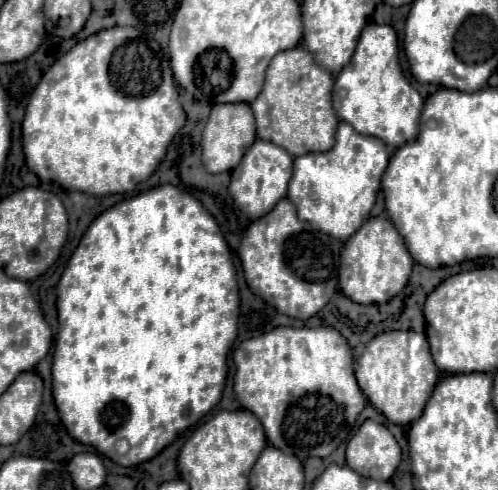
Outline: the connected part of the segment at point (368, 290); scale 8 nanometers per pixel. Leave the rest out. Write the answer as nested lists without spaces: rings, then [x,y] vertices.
[[[382,217],[368,219],[342,247],[340,253],[340,289],[360,305],[386,303],[396,297],[408,283],[412,271],[412,257],[396,227]]]

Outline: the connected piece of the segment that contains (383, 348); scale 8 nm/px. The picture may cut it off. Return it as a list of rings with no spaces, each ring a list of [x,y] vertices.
[[[392,330],[376,335],[356,361],[356,379],[370,403],[396,425],[408,425],[420,417],[438,381],[425,333]]]

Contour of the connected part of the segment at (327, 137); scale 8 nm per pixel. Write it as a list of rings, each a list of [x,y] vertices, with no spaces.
[[[298,45],[276,53],[266,69],[264,89],[252,103],[256,135],[284,147],[294,157],[332,149],[338,127],[338,117],[332,109],[332,85],[332,75],[314,63],[306,47]]]

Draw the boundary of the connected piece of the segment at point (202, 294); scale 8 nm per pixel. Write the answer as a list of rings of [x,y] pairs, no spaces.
[[[160,185],[138,197],[120,201],[118,205],[104,211],[88,227],[80,239],[76,251],[72,253],[60,281],[56,287],[56,307],[58,307],[58,335],[54,343],[52,357],[52,395],[58,415],[66,431],[80,443],[92,445],[98,453],[106,455],[118,465],[134,467],[156,457],[164,447],[168,447],[187,429],[195,426],[220,401],[224,381],[228,375],[228,353],[234,345],[238,333],[240,299],[238,283],[232,265],[232,251],[216,225],[216,219],[204,209],[204,205],[190,192],[174,187]]]

